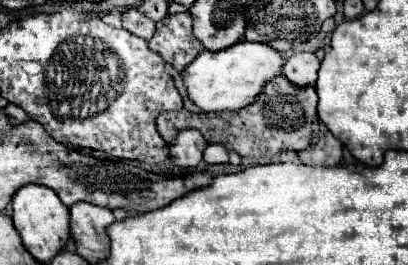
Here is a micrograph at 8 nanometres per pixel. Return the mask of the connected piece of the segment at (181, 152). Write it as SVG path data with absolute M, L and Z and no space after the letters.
M182 129L178 137L168 145L170 159L178 167L196 167L202 161L202 153L206 149L206 141L198 129Z

